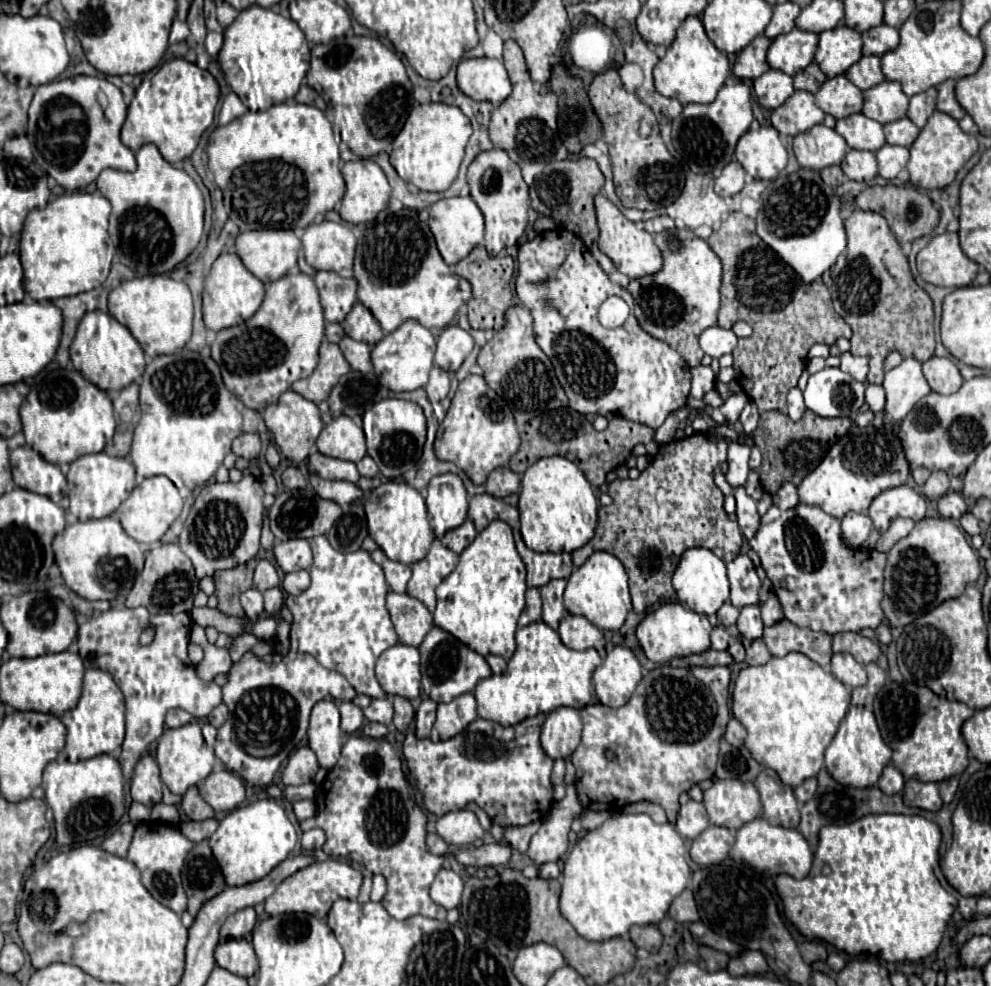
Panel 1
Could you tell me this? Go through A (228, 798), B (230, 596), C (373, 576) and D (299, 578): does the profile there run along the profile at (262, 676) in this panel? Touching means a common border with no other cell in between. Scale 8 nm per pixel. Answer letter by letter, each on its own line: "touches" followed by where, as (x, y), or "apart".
A: touches (237, 776)
B: apart
C: touches (327, 668)
D: apart

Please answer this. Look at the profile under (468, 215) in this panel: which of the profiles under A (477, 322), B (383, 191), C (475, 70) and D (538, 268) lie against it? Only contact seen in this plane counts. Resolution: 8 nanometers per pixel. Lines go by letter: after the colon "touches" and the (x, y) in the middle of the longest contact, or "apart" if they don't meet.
A: touches (468, 254)
B: apart
C: apart
D: apart

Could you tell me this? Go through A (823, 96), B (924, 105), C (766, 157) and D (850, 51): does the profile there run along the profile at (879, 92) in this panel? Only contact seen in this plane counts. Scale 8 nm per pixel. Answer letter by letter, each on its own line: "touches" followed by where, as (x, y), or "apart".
A: touches (862, 101)
B: touches (907, 107)
C: apart
D: apart

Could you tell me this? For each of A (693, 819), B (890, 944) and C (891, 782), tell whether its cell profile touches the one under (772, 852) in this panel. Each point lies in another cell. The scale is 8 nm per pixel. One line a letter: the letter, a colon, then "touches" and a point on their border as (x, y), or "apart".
A: apart
B: touches (805, 875)
C: apart

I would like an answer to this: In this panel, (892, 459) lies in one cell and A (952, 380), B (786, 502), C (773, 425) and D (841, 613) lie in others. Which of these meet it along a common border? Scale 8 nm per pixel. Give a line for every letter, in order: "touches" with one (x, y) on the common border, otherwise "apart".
A: apart
B: touches (797, 494)
C: touches (823, 457)
D: touches (821, 509)

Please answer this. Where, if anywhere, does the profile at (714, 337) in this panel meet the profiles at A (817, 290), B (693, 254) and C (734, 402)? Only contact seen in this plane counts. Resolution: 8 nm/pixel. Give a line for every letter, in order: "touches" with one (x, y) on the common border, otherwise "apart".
A: touches (723, 328)
B: touches (699, 337)
C: apart

